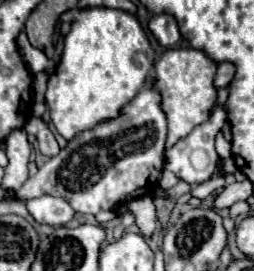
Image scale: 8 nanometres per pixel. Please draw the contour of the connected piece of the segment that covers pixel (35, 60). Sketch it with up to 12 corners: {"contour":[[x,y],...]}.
{"contour":[[20,33],[18,47],[32,73],[50,71],[54,67],[40,49],[28,43]]}

